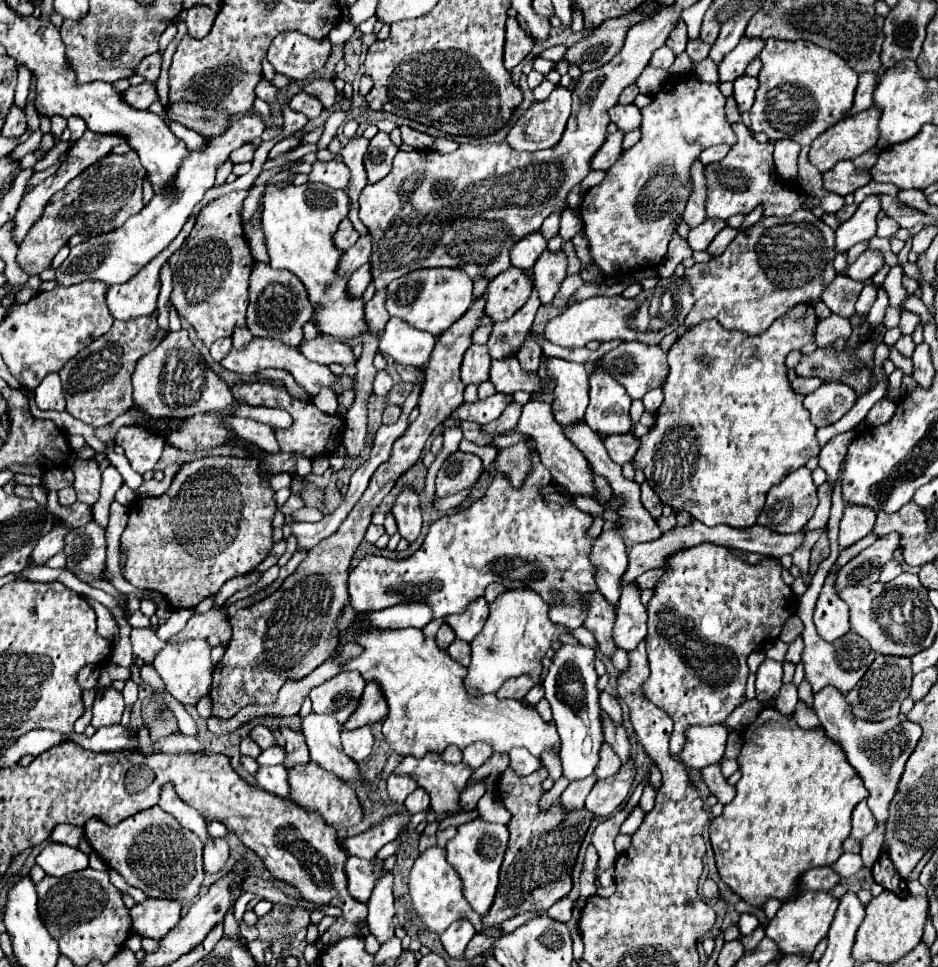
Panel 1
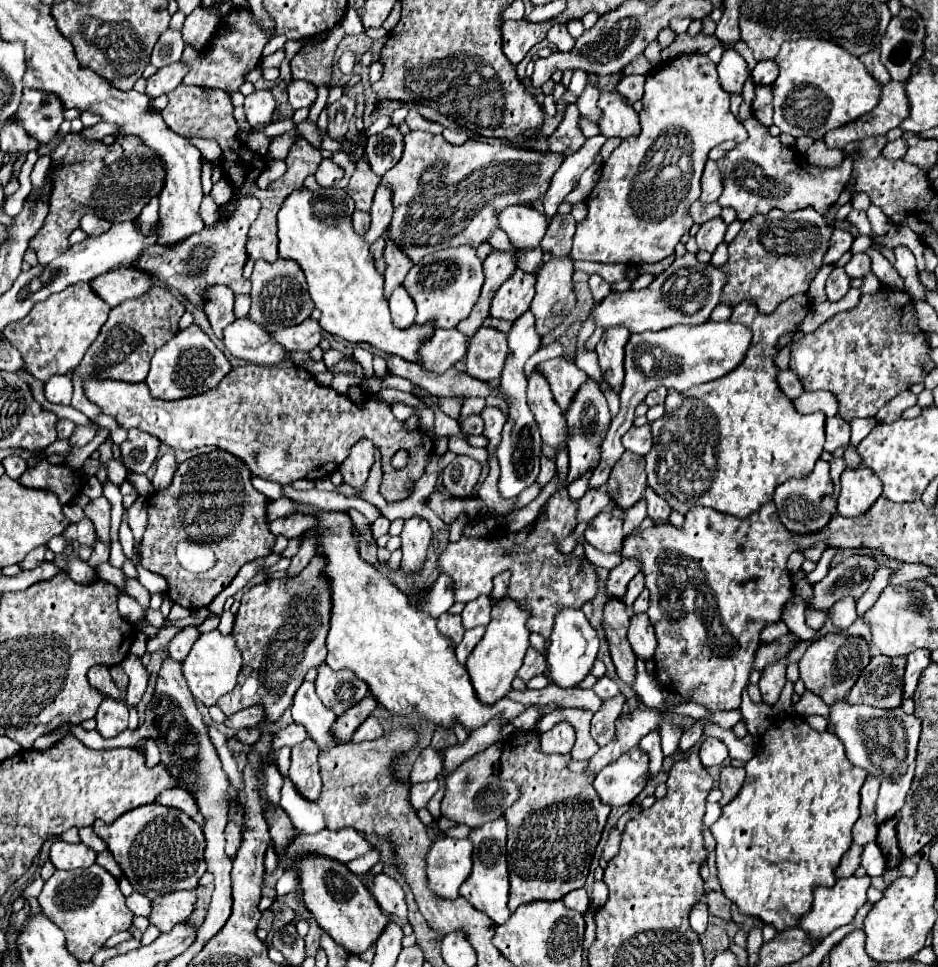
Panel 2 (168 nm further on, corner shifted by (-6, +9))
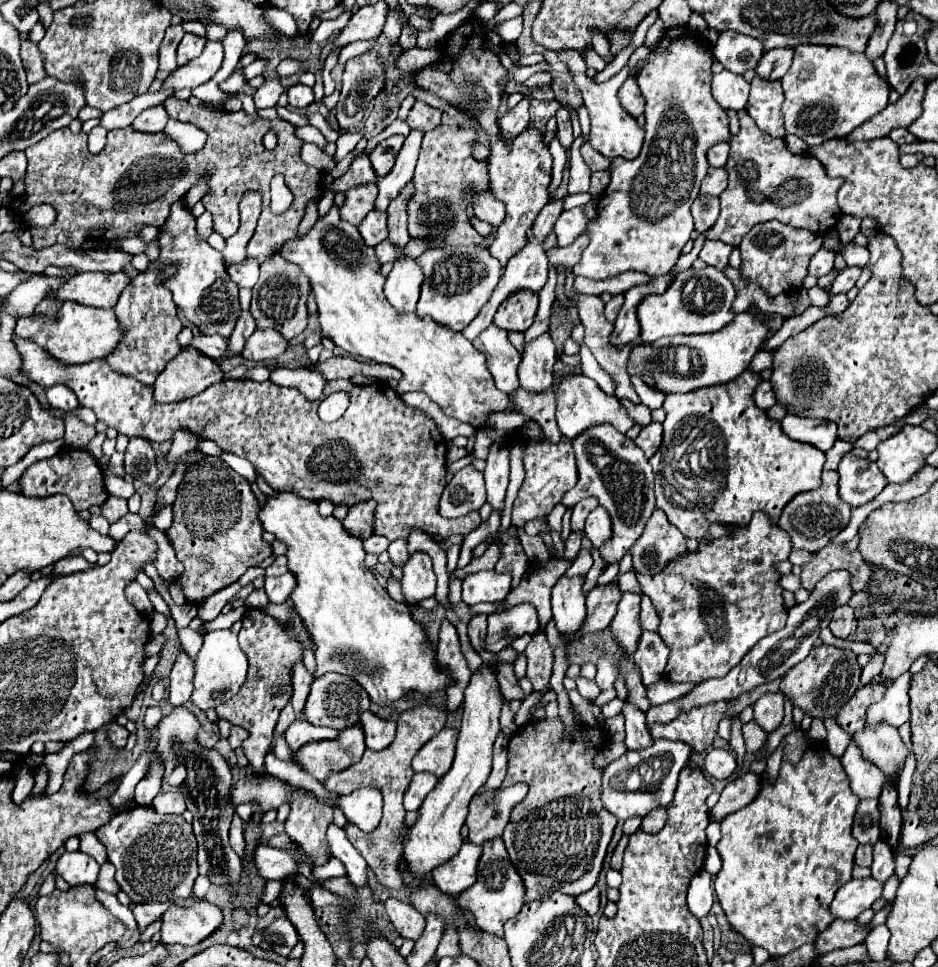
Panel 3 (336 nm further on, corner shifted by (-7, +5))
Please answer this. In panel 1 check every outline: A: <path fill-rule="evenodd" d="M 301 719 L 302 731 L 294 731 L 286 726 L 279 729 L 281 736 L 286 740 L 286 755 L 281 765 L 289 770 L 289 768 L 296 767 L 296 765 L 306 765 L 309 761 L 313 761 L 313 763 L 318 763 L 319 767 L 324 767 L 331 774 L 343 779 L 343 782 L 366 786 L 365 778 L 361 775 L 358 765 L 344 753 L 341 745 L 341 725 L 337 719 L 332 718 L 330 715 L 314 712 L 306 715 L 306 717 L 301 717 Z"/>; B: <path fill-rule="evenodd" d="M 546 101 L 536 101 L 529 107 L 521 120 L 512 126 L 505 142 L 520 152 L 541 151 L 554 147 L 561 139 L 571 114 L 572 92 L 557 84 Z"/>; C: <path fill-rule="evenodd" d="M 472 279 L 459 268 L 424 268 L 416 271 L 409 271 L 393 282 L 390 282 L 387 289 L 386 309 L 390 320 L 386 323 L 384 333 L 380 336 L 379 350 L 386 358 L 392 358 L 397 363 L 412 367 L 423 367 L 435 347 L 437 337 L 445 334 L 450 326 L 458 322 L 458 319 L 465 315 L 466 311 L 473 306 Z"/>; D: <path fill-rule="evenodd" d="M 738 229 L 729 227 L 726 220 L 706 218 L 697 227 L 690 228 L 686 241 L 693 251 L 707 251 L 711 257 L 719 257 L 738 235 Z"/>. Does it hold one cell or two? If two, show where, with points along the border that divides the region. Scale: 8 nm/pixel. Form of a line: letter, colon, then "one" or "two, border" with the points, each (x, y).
A: two, border (301, 731), (307, 746), (311, 760)
B: one
C: two, border (390, 316), (398, 316), (415, 328), (430, 332), (436, 338)
D: two, border (727, 226), (712, 239), (707, 250)

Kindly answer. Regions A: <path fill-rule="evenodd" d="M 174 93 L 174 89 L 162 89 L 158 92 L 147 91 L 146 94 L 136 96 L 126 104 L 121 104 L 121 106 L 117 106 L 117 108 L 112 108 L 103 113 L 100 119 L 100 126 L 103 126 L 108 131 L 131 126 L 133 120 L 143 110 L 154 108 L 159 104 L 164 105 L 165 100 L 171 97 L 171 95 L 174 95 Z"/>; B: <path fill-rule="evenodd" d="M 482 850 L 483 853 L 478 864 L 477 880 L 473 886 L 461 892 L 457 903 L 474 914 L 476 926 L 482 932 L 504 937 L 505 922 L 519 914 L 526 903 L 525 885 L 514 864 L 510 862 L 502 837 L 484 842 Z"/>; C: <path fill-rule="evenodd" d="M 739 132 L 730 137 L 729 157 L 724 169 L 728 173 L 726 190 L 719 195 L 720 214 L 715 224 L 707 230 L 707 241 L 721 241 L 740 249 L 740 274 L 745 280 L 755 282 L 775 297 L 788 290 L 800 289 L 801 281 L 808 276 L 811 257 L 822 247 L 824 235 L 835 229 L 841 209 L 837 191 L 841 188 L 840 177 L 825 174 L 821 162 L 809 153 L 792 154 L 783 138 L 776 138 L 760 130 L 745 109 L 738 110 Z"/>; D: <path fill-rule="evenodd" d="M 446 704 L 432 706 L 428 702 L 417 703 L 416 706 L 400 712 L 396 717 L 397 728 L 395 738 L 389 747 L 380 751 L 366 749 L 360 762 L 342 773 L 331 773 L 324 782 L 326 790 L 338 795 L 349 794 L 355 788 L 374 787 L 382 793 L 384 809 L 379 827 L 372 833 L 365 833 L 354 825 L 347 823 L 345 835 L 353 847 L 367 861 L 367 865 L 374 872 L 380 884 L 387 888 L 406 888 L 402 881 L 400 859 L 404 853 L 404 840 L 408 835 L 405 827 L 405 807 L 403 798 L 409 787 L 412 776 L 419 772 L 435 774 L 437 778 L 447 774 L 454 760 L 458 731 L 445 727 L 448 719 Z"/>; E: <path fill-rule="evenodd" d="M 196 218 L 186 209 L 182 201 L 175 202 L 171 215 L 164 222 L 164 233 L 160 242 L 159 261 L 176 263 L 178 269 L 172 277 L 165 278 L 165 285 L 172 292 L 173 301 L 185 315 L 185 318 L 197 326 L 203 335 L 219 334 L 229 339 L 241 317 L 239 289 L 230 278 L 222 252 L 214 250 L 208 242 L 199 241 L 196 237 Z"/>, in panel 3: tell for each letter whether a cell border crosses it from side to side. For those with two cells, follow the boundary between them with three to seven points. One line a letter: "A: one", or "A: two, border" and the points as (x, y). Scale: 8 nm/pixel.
A: one
B: one
C: two, border (823, 235), (770, 219), (757, 223), (740, 240), (739, 247)
D: two, border (445, 728), (442, 727), (412, 758), (411, 767), (415, 773)
E: one

